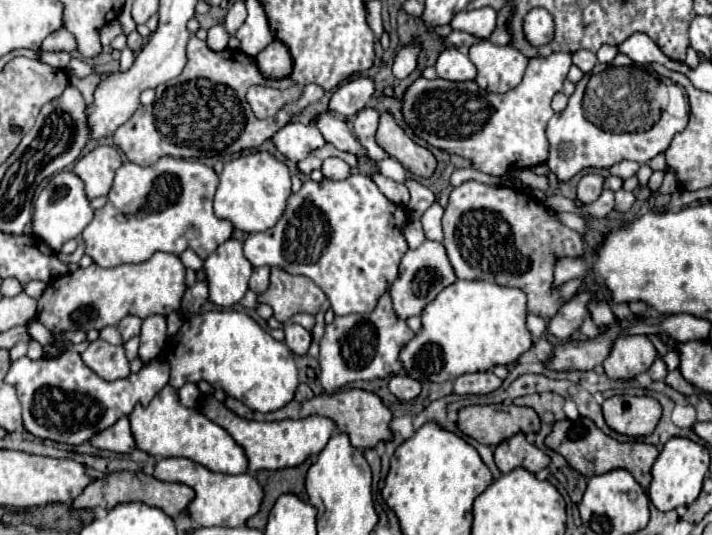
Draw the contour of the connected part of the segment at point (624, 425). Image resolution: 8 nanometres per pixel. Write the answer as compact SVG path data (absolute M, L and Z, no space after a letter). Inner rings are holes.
M613 396L603 402L603 414L609 428L639 438L653 434L661 418L661 404L651 396Z

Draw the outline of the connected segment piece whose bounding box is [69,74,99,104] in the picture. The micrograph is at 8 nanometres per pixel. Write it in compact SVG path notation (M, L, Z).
M69 74L69 82L83 94L85 102L91 104L91 100L93 100L93 90L95 90L97 84L99 84L99 76L97 76L97 74L91 74L91 76L85 76L85 78L77 78L75 74Z

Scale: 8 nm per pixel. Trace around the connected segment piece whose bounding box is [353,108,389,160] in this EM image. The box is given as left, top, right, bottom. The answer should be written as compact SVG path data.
M363 108L361 112L357 112L357 116L353 120L353 130L371 160L385 160L385 158L389 158L389 154L375 142L377 124L379 124L379 110Z

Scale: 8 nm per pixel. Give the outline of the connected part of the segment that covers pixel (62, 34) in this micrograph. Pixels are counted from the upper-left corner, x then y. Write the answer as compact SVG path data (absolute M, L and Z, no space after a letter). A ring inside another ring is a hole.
M61 28L61 30L49 34L43 40L41 50L45 50L45 52L59 52L59 50L63 50L63 52L75 52L77 50L77 40L73 40L73 34L69 30Z

